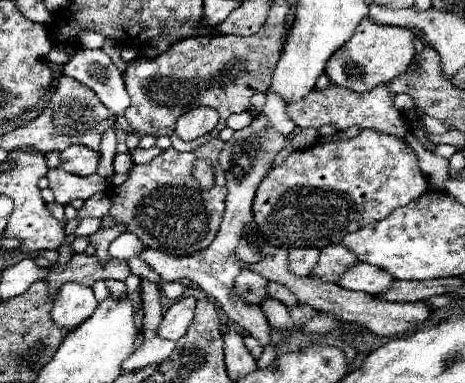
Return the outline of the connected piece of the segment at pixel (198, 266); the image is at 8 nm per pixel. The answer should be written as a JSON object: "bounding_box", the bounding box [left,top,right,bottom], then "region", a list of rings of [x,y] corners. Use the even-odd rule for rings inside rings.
{"bounding_box":[142,114,290,346],"region":[[[260,114],[252,120],[250,126],[234,132],[234,136],[224,144],[224,150],[220,152],[220,166],[226,172],[226,182],[228,182],[228,196],[226,196],[226,212],[224,212],[224,220],[220,224],[220,230],[214,238],[214,242],[206,248],[200,250],[198,254],[190,254],[186,258],[182,256],[170,256],[166,252],[158,252],[152,248],[146,248],[142,252],[142,260],[148,262],[162,280],[172,282],[172,280],[182,280],[188,278],[190,282],[198,284],[208,296],[216,298],[222,312],[240,328],[250,332],[250,336],[254,336],[262,346],[270,344],[270,324],[266,322],[266,316],[262,314],[262,310],[258,310],[258,306],[244,302],[236,290],[234,290],[234,280],[240,274],[240,266],[238,266],[238,258],[234,254],[236,246],[238,246],[238,238],[240,238],[240,230],[246,222],[252,220],[252,200],[254,200],[254,192],[258,188],[258,184],[262,182],[262,178],[268,174],[274,156],[288,144],[290,134],[280,134],[278,130],[272,128],[270,120]]]}

